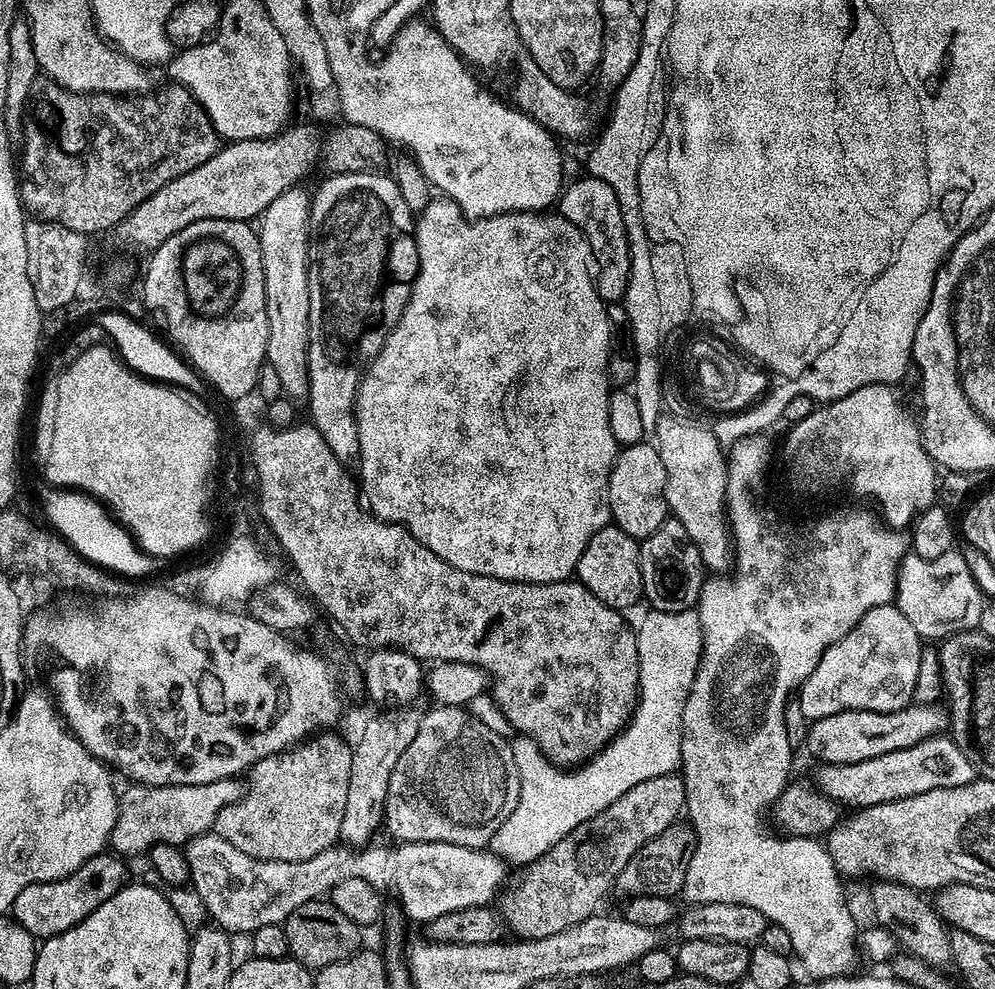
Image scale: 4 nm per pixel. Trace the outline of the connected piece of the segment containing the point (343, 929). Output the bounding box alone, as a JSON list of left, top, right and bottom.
[283,899,361,970]

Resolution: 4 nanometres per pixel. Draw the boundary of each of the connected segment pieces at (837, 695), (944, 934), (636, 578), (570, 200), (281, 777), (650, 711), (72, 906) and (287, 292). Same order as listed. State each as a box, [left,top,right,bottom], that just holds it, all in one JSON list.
[[800,603,922,722],[868,880,952,969],[574,523,644,610],[558,176,632,302],[214,730,352,862],[487,610,702,866],[10,854,129,941],[260,186,312,402]]

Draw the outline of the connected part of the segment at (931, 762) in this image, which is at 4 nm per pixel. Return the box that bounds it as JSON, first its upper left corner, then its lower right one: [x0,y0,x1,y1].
[814,734,978,810]

